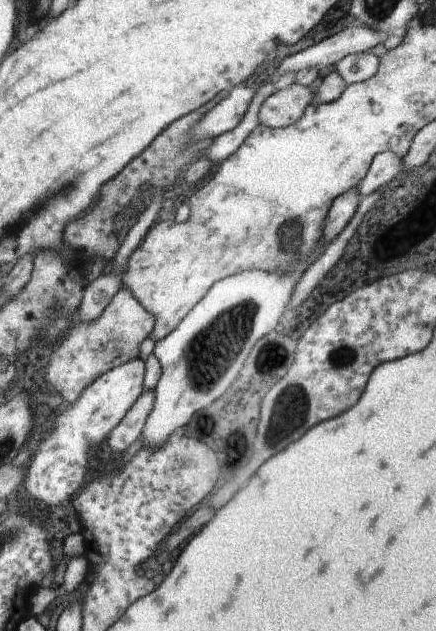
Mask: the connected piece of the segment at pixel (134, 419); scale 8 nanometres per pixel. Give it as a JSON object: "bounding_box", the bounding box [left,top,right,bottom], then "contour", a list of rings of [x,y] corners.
{"bounding_box":[107,390,155,452],"contour":[[[143,390],[136,398],[135,404],[129,408],[121,419],[121,422],[111,430],[107,440],[113,452],[125,452],[142,434],[147,416],[153,410],[155,400],[154,390]]]}

